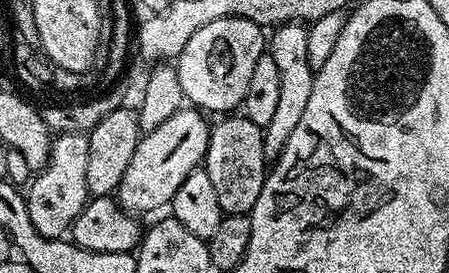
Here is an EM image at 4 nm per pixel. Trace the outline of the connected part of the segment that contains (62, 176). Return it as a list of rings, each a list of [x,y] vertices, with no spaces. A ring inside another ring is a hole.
[[[78,131],[57,134],[52,140],[48,164],[27,184],[26,198],[30,221],[34,221],[34,229],[38,229],[42,237],[59,239],[67,236],[78,213],[82,213],[88,203],[90,196],[86,185],[87,156],[87,134]]]

